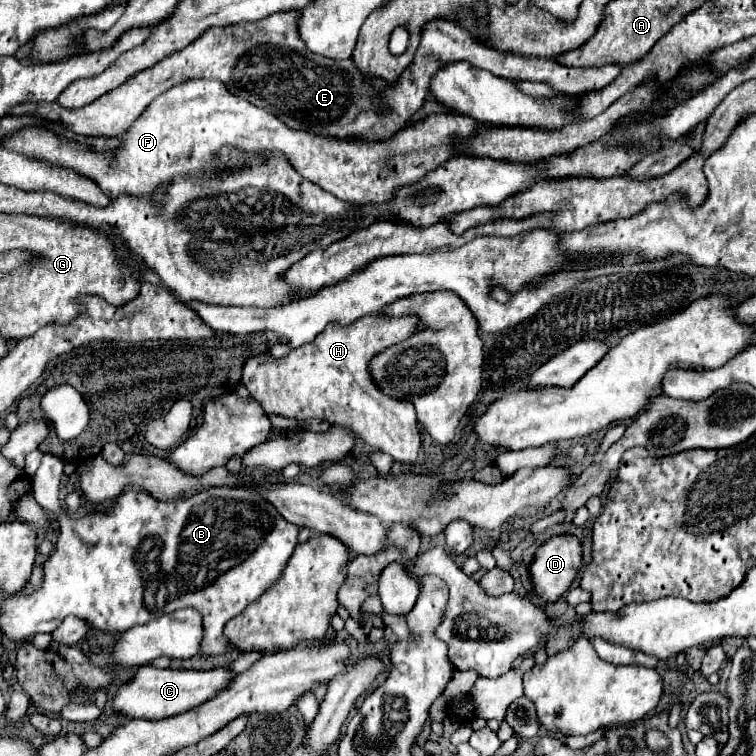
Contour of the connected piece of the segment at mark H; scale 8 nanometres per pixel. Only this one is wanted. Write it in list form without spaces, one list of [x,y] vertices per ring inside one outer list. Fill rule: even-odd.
[[[369,314],[349,326],[327,326],[327,330],[321,332],[315,338],[315,342],[299,346],[279,360],[267,356],[267,354],[251,356],[243,366],[241,382],[243,382],[243,386],[247,386],[251,396],[261,402],[261,406],[265,408],[267,414],[291,418],[291,420],[297,420],[299,424],[303,424],[305,420],[311,420],[311,418],[325,418],[331,424],[339,424],[339,426],[353,430],[365,444],[391,454],[395,462],[411,464],[417,460],[419,446],[421,446],[419,426],[417,426],[413,404],[393,400],[393,398],[385,396],[381,390],[377,390],[375,382],[369,380],[369,362],[371,362],[373,354],[409,338],[409,334],[413,334],[415,330],[417,330],[417,318],[413,318],[413,316],[389,318],[383,314]]]

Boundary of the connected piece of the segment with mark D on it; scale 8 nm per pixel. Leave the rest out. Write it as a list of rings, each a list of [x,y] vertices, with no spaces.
[[[575,536],[549,538],[537,548],[529,566],[535,592],[545,602],[557,602],[571,588],[581,560],[581,542]]]

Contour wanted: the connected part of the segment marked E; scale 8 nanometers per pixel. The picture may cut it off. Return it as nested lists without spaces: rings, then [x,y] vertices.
[[[277,12],[255,22],[239,22],[223,28],[207,30],[187,48],[163,58],[155,66],[135,74],[117,90],[103,94],[95,102],[75,108],[57,110],[53,104],[41,104],[35,114],[69,126],[75,134],[85,136],[117,136],[145,112],[149,102],[165,90],[195,78],[215,78],[227,86],[229,92],[241,94],[257,108],[269,110],[293,130],[303,130],[317,136],[361,142],[385,142],[407,126],[411,116],[421,110],[429,96],[431,78],[439,68],[467,60],[477,68],[485,68],[507,80],[529,80],[549,84],[563,94],[579,94],[609,86],[621,72],[621,66],[601,68],[567,68],[553,58],[525,58],[513,52],[501,52],[469,30],[453,22],[433,22],[421,38],[415,62],[409,66],[399,82],[387,84],[381,78],[363,78],[353,66],[353,60],[329,60],[307,50],[297,34],[297,12]]]

